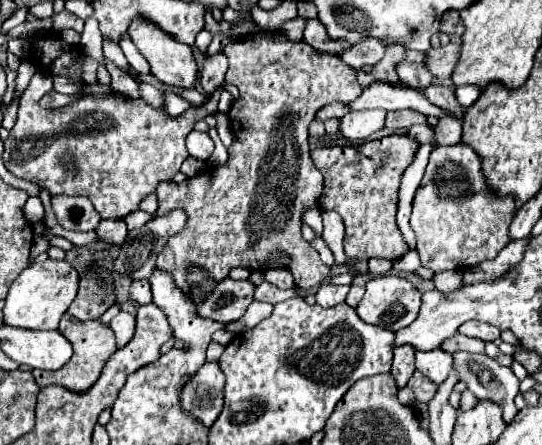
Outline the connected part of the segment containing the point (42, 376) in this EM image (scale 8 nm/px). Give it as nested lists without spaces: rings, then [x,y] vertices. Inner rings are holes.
[[[61,318],[59,322],[59,332],[73,344],[73,356],[69,360],[69,364],[65,364],[65,368],[59,368],[57,372],[45,372],[45,370],[33,370],[33,378],[37,380],[37,384],[41,388],[49,386],[49,384],[59,384],[65,386],[73,392],[85,392],[91,384],[95,384],[95,380],[101,374],[101,368],[105,366],[107,358],[117,350],[115,346],[115,336],[113,332],[103,326],[99,320],[87,320],[81,322],[77,318]]]

